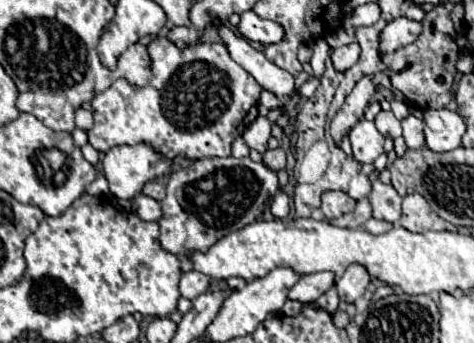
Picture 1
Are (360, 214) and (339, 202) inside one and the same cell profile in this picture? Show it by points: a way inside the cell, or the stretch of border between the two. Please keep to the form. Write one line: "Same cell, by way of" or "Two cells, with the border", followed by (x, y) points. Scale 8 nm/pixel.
Two cells, with the border (329, 221), (334, 220), (335, 218), (339, 219), (341, 216), (344, 216), (345, 214), (352, 212), (356, 208), (356, 202)

